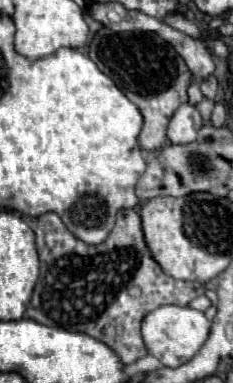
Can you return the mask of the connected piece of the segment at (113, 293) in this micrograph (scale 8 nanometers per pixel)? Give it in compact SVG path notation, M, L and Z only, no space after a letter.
M121 210L117 214L117 224L111 236L103 244L97 244L97 246L89 246L77 240L65 228L65 224L61 222L57 214L39 216L35 236L37 236L37 250L39 250L39 260L41 260L41 274L35 284L33 298L29 302L25 316L43 326L59 326L65 330L85 332L105 342L109 348L113 348L117 356L123 360L123 364L133 364L135 360L147 354L143 338L141 338L141 320L145 318L147 312L163 304L187 306L193 298L205 294L205 286L201 282L175 282L171 276L167 276L161 270L161 266L153 260L145 244L141 216L135 210Z

